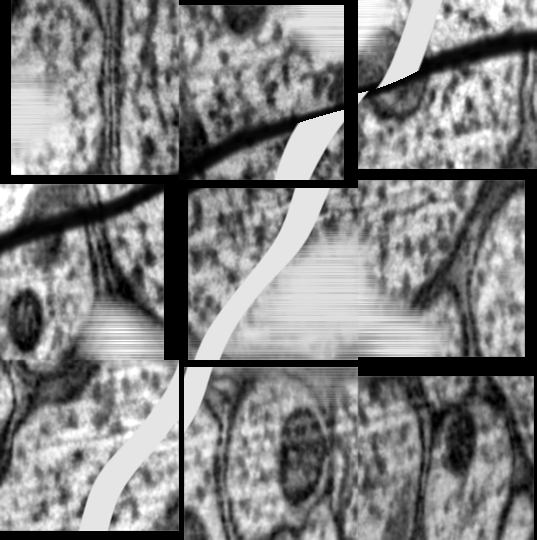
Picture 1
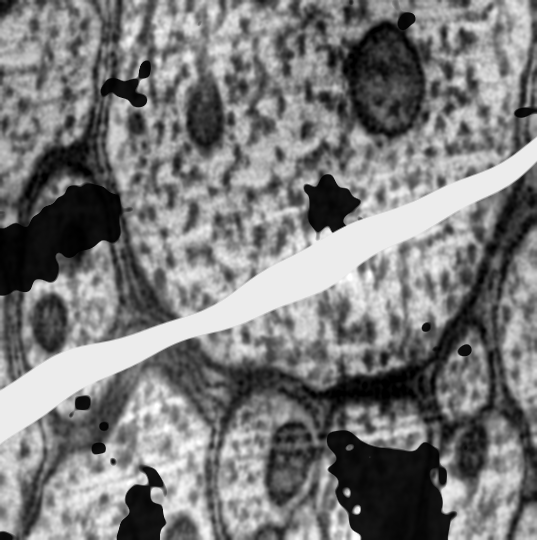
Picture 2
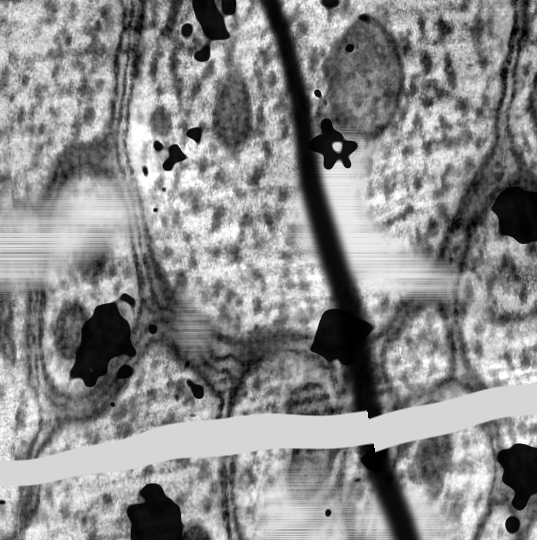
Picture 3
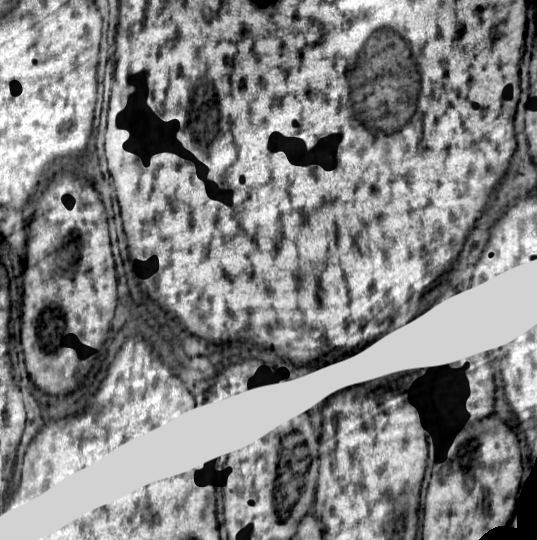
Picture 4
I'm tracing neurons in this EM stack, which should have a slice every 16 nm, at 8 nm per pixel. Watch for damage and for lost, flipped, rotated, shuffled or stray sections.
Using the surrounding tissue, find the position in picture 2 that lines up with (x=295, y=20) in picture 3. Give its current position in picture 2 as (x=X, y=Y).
(x=313, y=19)

